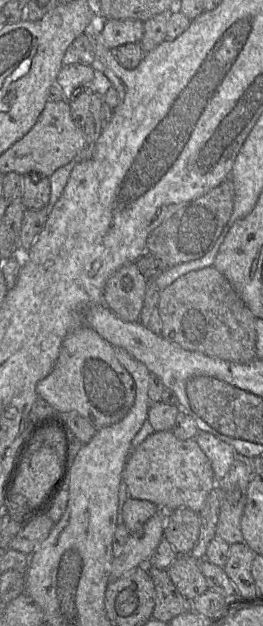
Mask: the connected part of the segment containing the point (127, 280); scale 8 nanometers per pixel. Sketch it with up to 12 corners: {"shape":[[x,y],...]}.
{"shape":[[135,263],[106,282],[103,304],[139,321],[147,281]]}

